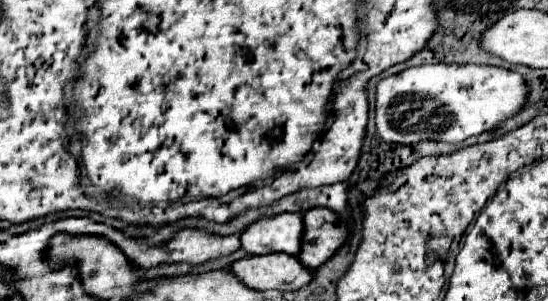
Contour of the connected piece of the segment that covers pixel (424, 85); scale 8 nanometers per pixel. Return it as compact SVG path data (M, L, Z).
M425 64L425 66L407 68L377 84L375 124L379 136L391 144L409 146L423 140L457 144L471 136L479 136L483 132L495 130L501 122L519 114L527 102L527 94L529 94L529 86L525 78L507 68L479 66L479 64Z

